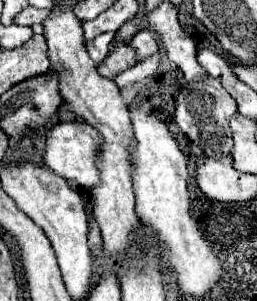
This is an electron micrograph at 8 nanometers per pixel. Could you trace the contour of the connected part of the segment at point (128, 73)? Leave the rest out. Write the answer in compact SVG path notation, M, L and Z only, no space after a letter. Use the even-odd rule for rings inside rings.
M155 54L155 56L151 56L149 60L141 62L141 64L137 64L137 66L131 66L129 70L125 70L123 74L119 74L119 76L115 78L115 84L117 84L119 88L125 88L125 86L129 86L129 84L133 84L133 82L137 82L137 80L147 78L147 76L153 74L155 68L159 66L159 58L161 58L161 54Z

